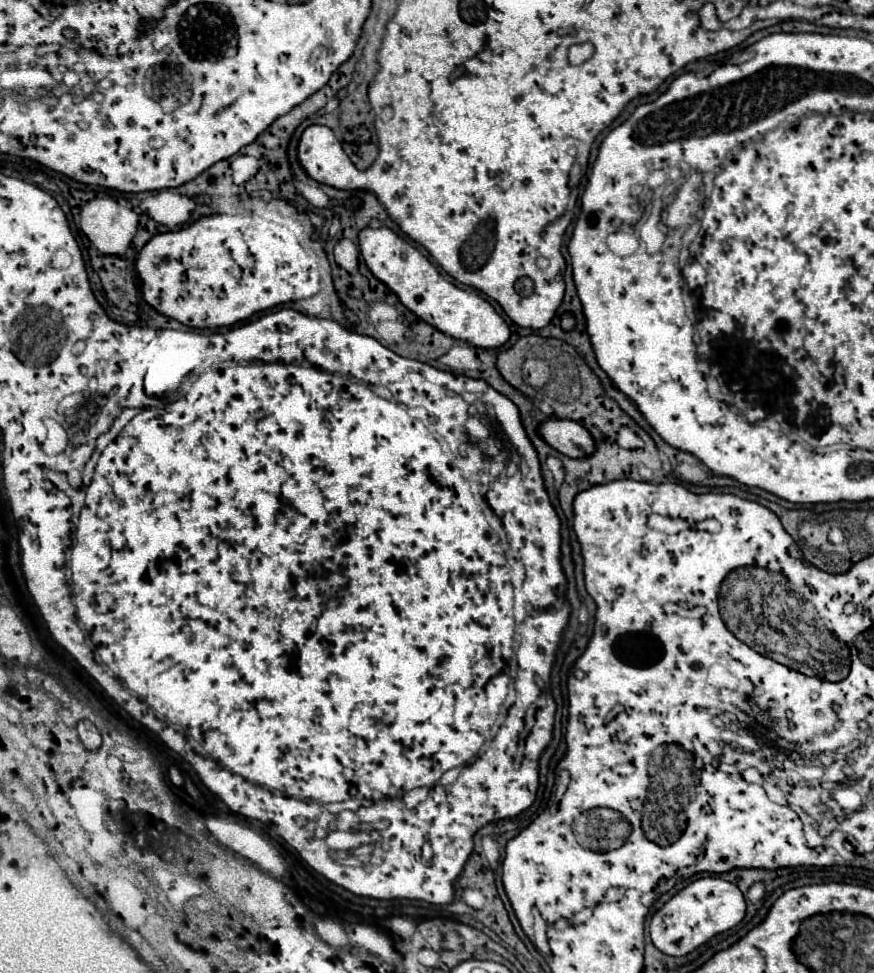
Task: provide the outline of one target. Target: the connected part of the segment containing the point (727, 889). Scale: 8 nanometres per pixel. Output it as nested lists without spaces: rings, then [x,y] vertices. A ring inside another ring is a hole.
[[[701,877],[671,897],[653,917],[649,935],[653,945],[671,957],[683,957],[711,937],[735,927],[745,917],[745,897],[737,885],[721,877]]]

